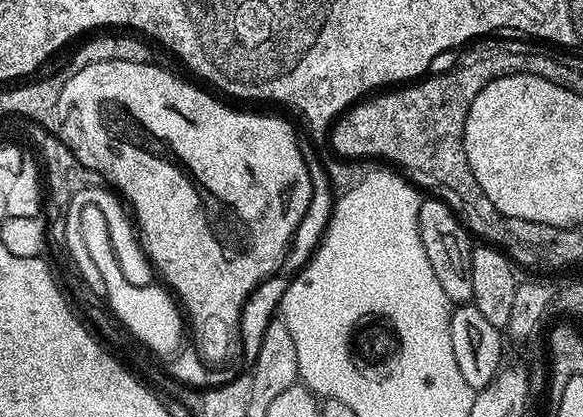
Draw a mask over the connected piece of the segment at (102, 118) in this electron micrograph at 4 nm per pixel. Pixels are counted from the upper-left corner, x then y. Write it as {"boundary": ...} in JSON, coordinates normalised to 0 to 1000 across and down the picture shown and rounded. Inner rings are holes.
{"boundary":[[[168,146],[153,161],[146,161],[139,170],[132,170],[132,180],[125,180],[111,199],[111,218],[105,218],[101,266],[98,273],[98,326],[110,341],[110,345],[115,348],[118,362],[122,362],[125,372],[129,372],[132,381],[139,386],[139,391],[153,403],[158,403],[160,410],[170,412],[177,424],[178,436],[182,436],[182,441],[189,446],[189,451],[196,456],[196,460],[202,465],[202,470],[209,475],[209,480],[216,484],[216,489],[228,504],[228,530],[235,542],[235,559],[242,571],[245,600],[250,602],[252,616],[261,631],[264,652],[271,657],[271,662],[274,655],[274,659],[288,674],[285,681],[290,686],[292,700],[298,705],[298,710],[304,715],[305,729],[317,743],[317,760],[324,772],[326,796],[328,789],[331,796],[334,796],[334,815],[331,815],[333,832],[341,839],[343,854],[357,878],[383,880],[391,871],[396,871],[396,863],[400,863],[403,856],[403,844],[407,844],[410,837],[410,777],[413,777],[417,770],[417,739],[422,736],[424,719],[427,719],[431,712],[431,700],[434,700],[436,693],[441,691],[443,683],[448,681],[449,674],[455,671],[456,664],[461,662],[463,655],[468,652],[479,633],[482,638],[487,633],[494,595],[499,585],[499,573],[506,564],[506,547],[513,542],[516,525],[523,516],[523,506],[530,496],[530,477],[533,475],[533,432],[530,429],[530,400],[523,400],[523,381],[513,360],[513,329],[509,326],[509,319],[504,319],[504,314],[499,312],[499,300],[496,293],[484,290],[484,285],[479,281],[436,281],[436,276],[431,271],[401,271],[401,266],[396,264],[393,254],[381,252],[381,247],[376,245],[369,233],[360,233],[360,228],[353,223],[353,218],[357,221],[353,211],[348,211],[350,216],[340,213],[338,206],[326,204],[324,197],[312,194],[310,187],[298,185],[297,177],[285,175],[285,170],[280,165],[271,165],[269,158],[271,153],[266,151],[257,156],[244,156],[242,151],[221,151],[220,146]],[[376,703],[410,705],[407,705],[403,712],[403,731],[376,731]]]}

